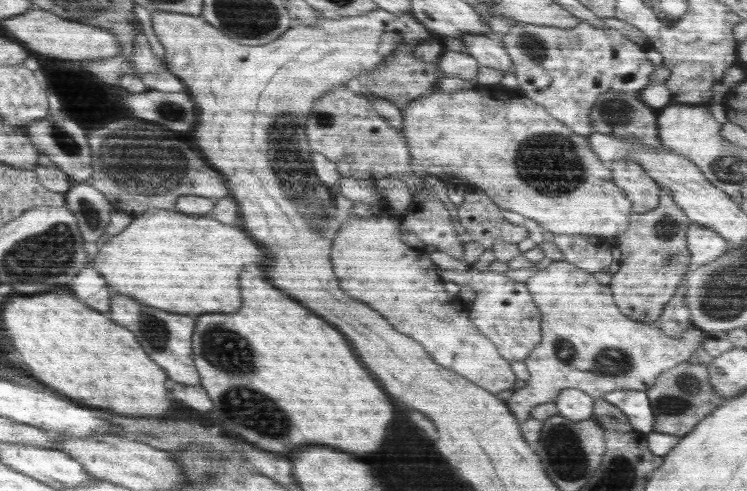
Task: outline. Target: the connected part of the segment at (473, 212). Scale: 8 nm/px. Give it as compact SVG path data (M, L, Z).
M477 191L465 195L464 202L456 206L460 226L473 242L489 244L496 240L517 245L529 236L527 228L512 224L502 217L500 209L485 193Z

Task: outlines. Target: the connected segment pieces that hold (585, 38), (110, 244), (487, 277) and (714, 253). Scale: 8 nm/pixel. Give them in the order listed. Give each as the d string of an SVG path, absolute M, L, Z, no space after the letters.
M516 21L502 36L501 44L516 64L514 73L522 88L519 93L542 105L555 119L586 140L595 134L589 114L598 96L608 92L640 93L649 85L650 75L656 67L639 44L628 40L617 30L592 26L587 22L579 22L574 28L556 28Z
M150 209L150 212L132 218L130 226L102 244L92 266L106 278L114 292L134 296L140 304L152 308L192 316L206 312L236 312L242 306L238 274L246 268L246 264L262 266L266 262L266 252L242 234L240 228L224 226L210 216L182 215L173 209Z
M468 267L461 274L455 270L437 270L438 275L445 282L454 282L459 286L471 288L476 298L470 306L470 320L472 324L494 343L498 352L510 362L523 360L532 352L532 349L541 341L541 315L534 304L532 295L522 282L512 281L503 273L492 270L480 271Z
M691 223L687 228L687 248L691 255L691 266L694 268L710 264L713 260L726 255L729 245L717 231L699 224Z

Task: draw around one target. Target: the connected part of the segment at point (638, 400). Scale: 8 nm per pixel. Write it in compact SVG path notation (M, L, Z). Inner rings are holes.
M619 390L606 393L602 400L614 404L626 414L636 432L648 434L654 431L655 416L650 406L647 391Z

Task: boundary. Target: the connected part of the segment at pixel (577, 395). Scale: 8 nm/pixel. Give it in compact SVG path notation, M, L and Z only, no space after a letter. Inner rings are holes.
M567 388L555 396L557 414L573 421L590 419L596 398L577 388Z

